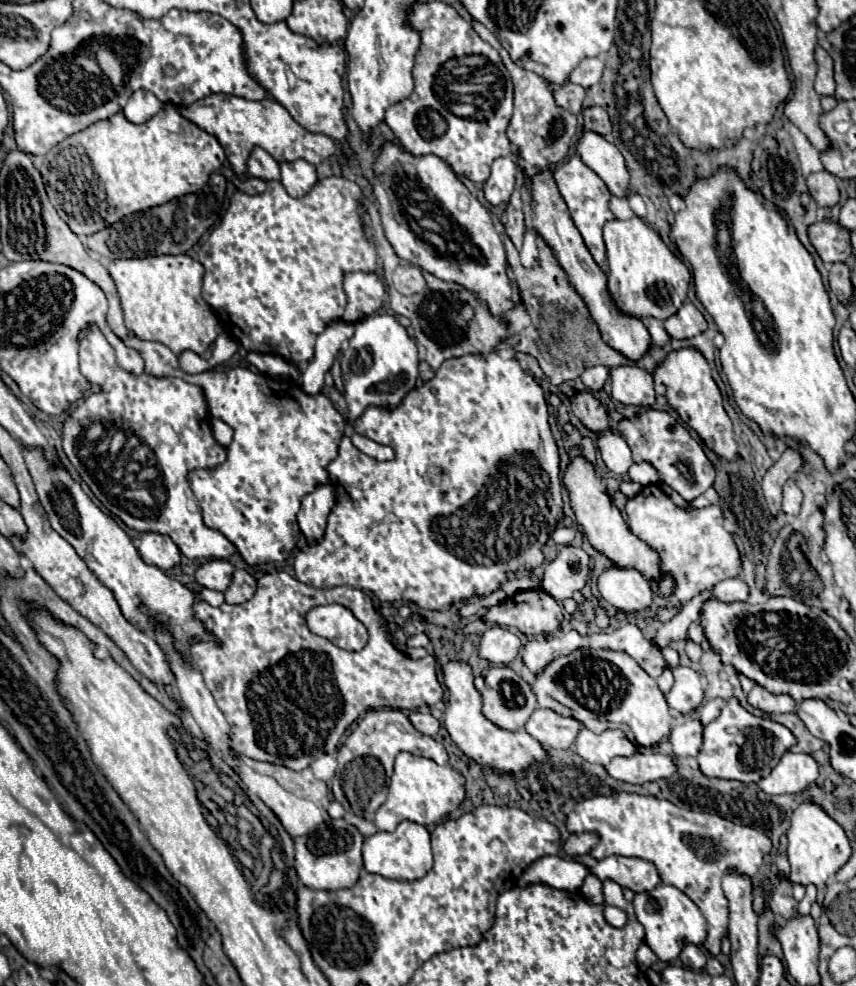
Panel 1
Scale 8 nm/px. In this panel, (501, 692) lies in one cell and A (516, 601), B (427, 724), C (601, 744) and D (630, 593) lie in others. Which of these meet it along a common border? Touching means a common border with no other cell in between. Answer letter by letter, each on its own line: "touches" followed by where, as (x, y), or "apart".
A: apart
B: apart
C: apart
D: apart

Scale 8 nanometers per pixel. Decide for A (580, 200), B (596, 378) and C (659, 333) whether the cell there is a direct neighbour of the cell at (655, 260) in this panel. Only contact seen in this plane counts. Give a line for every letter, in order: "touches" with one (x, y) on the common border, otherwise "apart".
A: touches (603, 239)
B: apart
C: touches (653, 318)

